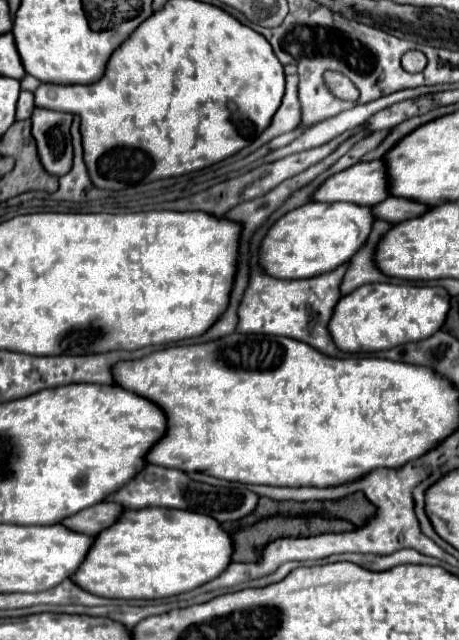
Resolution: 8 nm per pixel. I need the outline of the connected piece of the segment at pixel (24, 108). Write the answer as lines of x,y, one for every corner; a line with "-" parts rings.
22,91
16,105
16,119
28,119
34,109
34,95
30,91

